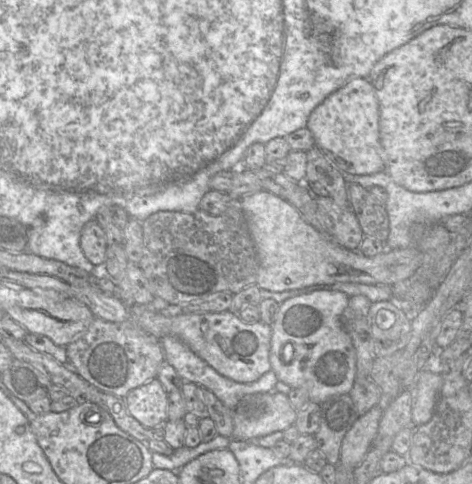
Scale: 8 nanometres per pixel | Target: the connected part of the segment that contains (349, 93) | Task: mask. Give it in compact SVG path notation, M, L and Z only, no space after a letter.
M354 78L329 94L313 109L306 127L311 131L315 145L343 174L369 175L385 171L380 138L380 106L375 88L368 78Z

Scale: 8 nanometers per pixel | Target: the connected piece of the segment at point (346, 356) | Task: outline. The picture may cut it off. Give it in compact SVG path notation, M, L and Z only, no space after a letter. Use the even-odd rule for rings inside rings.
M316 290L295 296L281 303L277 317L271 326L272 335L269 351L271 370L278 381L291 388L307 392L311 402L322 404L329 398L348 394L356 379L356 352L348 332L342 327L340 317L349 302L349 296L340 291ZM291 344L294 349L292 360L284 362L283 349Z

